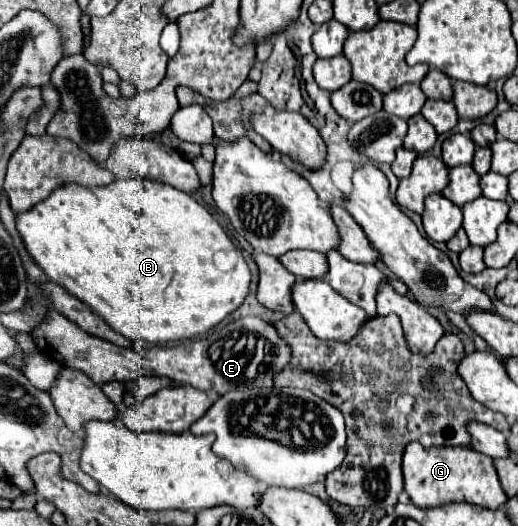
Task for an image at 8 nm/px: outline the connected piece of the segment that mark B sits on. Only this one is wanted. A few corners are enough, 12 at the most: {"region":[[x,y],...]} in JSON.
{"region":[[162,181],[16,217],[120,335],[194,339],[246,299],[220,223]]}

